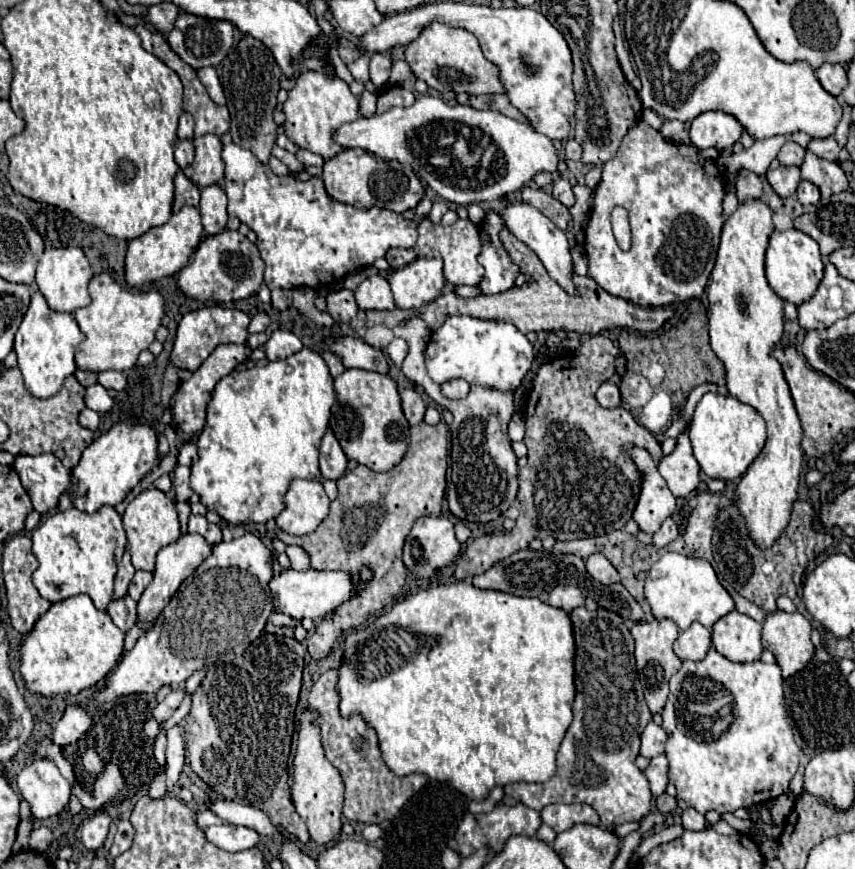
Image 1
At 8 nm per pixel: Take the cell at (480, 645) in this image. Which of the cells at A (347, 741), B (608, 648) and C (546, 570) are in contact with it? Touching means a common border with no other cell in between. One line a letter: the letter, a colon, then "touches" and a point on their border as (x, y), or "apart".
A: touches (374, 731)
B: touches (571, 713)
C: touches (501, 591)

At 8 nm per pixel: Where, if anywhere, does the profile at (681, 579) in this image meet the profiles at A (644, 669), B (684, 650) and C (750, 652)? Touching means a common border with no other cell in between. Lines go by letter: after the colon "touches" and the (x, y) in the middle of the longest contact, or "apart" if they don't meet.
A: touches (668, 619)
B: touches (696, 621)
C: touches (721, 617)

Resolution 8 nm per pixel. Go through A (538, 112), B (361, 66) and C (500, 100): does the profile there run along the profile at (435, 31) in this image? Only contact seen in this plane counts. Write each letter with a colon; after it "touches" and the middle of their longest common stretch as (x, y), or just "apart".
A: touches (476, 39)
B: apart
C: touches (487, 94)

